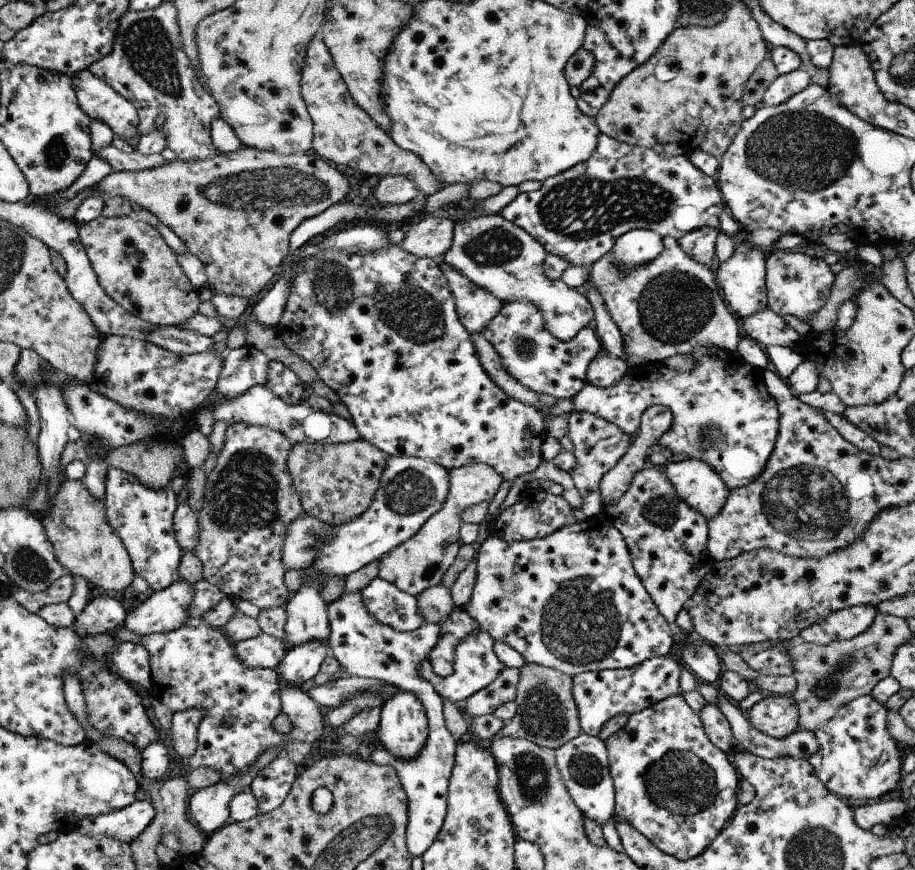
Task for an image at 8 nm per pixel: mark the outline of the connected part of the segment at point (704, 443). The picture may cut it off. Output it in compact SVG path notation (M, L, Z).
M728 354L728 366L724 360L700 360L700 366L694 371L680 373L668 369L662 364L650 364L630 367L623 380L611 388L585 385L572 399L574 411L589 413L620 428L622 433L632 435L638 431L642 414L653 405L667 407L674 416L674 423L658 442L675 454L686 454L688 459L703 461L723 479L726 487L732 491L737 487L751 484L765 468L770 454L774 451L779 434L779 411L770 392L764 385L764 371L758 372L758 394L756 394L756 372L752 366L742 366L740 360Z

